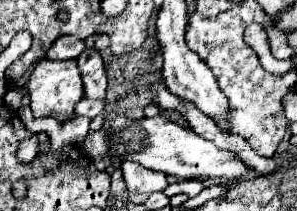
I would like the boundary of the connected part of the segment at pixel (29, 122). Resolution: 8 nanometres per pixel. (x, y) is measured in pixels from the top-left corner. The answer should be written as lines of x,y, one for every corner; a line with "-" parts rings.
23,90
23,99
19,108
19,118
25,124
25,128
29,132
45,132
51,138
51,154
59,154
63,150
63,146
73,144
73,146
81,146
87,132
89,132
89,122
87,118
75,118
69,122
57,122
53,118
35,118
31,114
29,108
29,95
27,90

